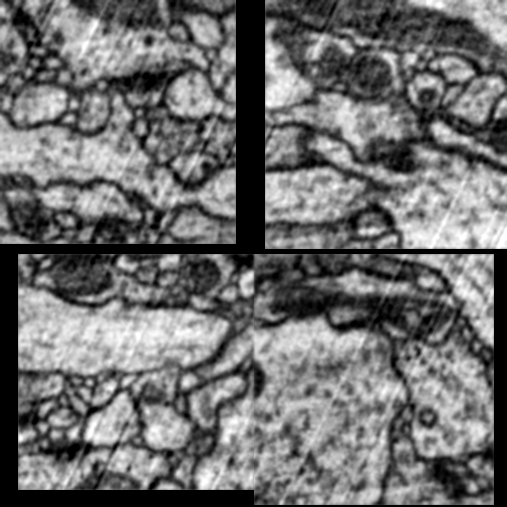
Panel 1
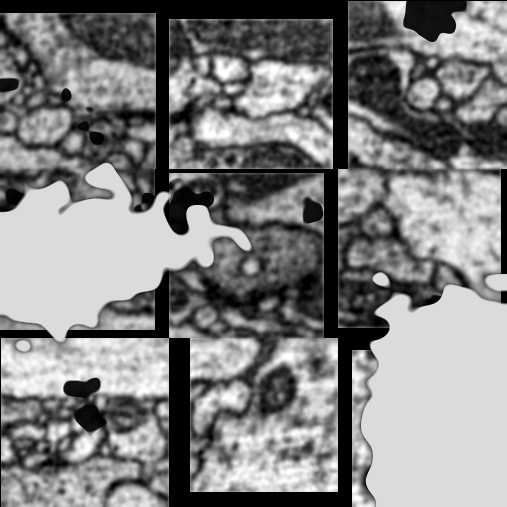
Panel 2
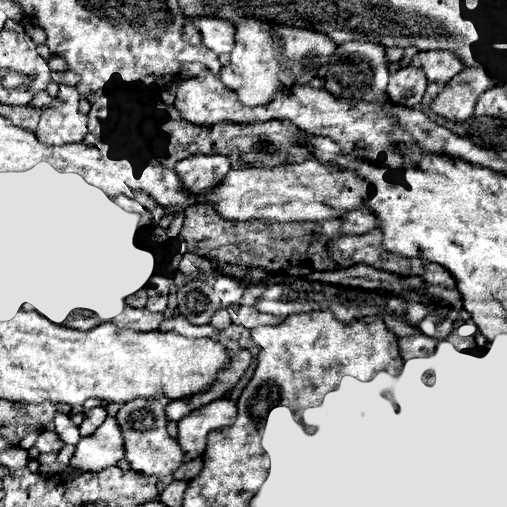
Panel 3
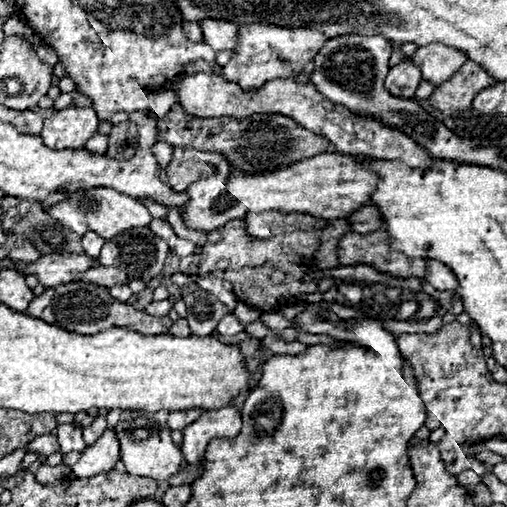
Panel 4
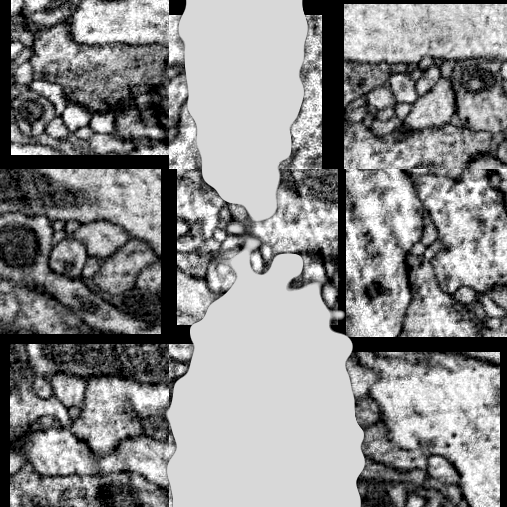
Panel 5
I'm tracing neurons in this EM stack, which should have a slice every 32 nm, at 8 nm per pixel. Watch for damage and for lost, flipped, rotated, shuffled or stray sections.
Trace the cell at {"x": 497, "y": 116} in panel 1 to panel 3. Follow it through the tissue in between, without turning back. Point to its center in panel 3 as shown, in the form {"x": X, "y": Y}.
{"x": 499, "y": 103}

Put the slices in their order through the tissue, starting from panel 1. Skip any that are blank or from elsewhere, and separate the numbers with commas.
1, 3, 5, 4, 2

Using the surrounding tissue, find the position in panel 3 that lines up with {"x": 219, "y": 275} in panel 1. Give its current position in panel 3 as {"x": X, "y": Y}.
{"x": 209, "y": 300}

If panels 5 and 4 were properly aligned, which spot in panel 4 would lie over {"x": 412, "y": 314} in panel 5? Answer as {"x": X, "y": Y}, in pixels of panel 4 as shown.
{"x": 416, "y": 499}

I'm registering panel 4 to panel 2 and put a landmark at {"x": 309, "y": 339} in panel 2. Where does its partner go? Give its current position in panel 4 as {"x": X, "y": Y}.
{"x": 300, "y": 369}

